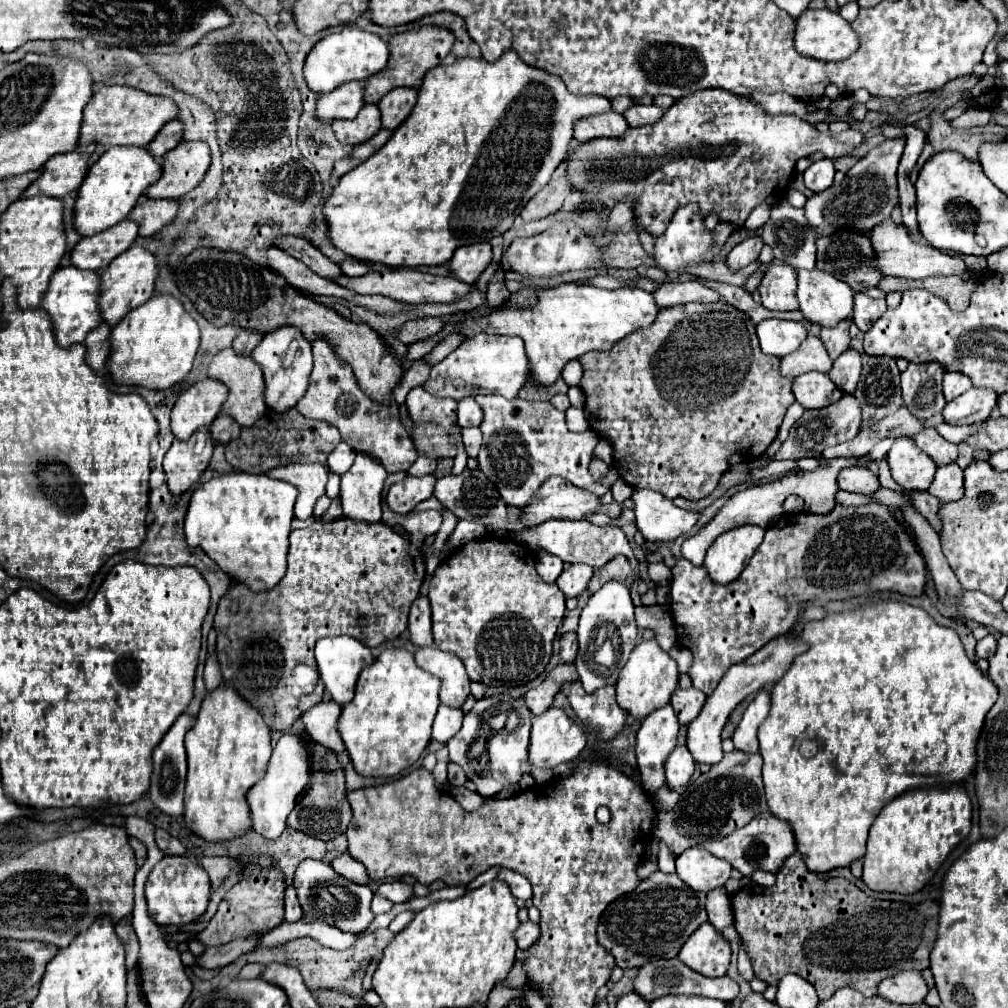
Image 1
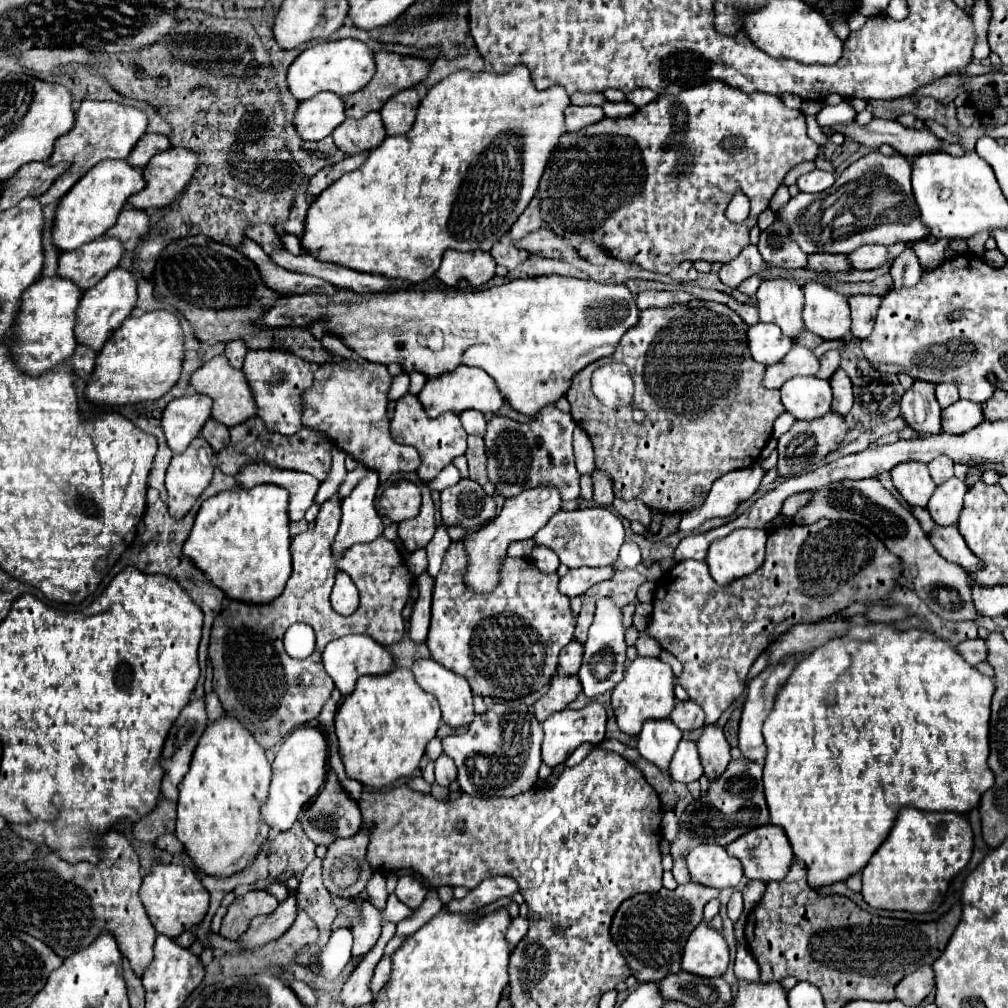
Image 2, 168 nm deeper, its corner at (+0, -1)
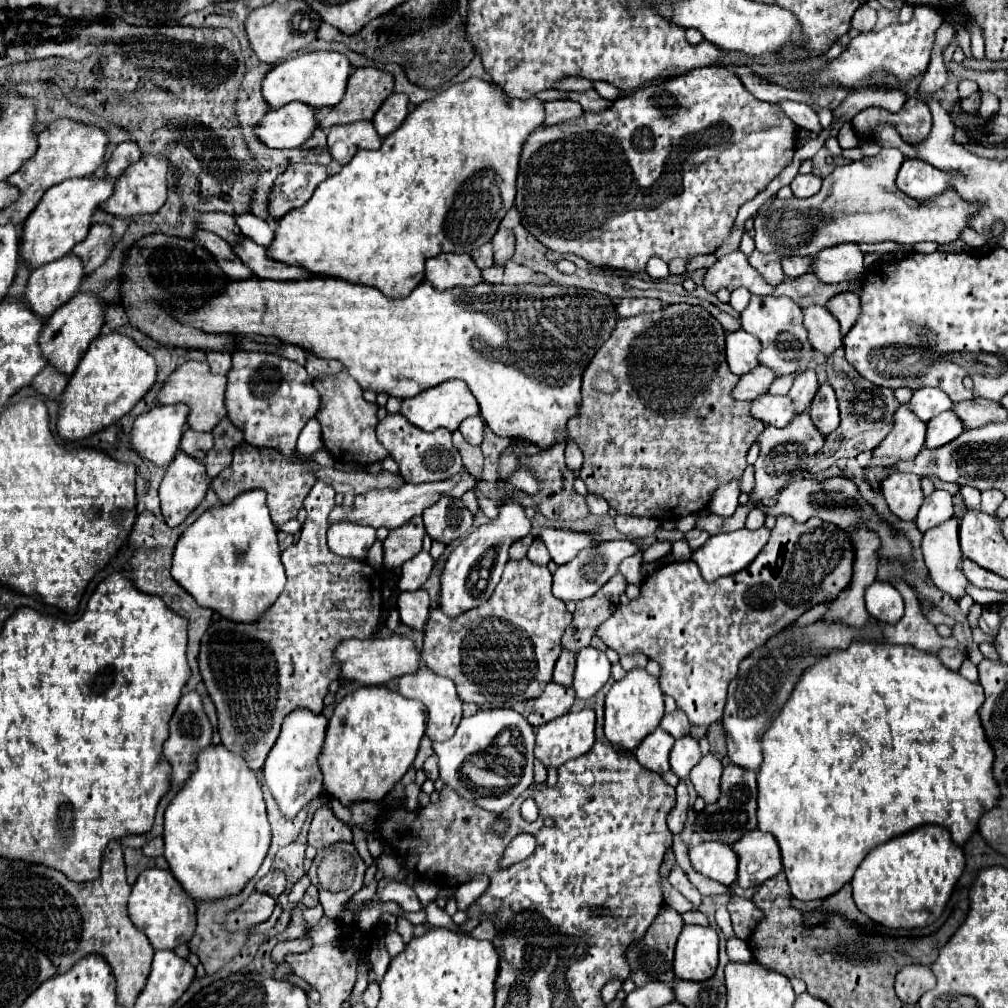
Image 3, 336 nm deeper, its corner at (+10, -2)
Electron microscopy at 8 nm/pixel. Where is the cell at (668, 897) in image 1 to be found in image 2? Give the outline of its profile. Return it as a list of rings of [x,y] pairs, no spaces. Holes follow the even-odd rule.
[[[689,882],[679,886],[679,896],[663,896],[663,888],[657,894],[637,894],[625,900],[613,916],[611,936],[617,948],[629,962],[629,968],[637,982],[661,982],[667,974],[681,972],[681,954],[685,940],[703,920],[703,906],[719,896],[719,890]]]

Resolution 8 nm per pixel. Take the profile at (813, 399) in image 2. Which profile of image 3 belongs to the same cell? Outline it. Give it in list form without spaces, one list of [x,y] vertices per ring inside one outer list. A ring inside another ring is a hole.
[[[765,393],[753,401],[753,417],[773,427],[787,427],[795,417],[795,403],[789,395]]]

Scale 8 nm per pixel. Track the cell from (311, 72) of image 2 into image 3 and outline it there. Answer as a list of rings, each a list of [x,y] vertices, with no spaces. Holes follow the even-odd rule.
[[[313,51],[277,63],[263,79],[263,95],[271,109],[279,109],[291,101],[303,101],[317,109],[337,105],[347,89],[353,65],[339,51]]]

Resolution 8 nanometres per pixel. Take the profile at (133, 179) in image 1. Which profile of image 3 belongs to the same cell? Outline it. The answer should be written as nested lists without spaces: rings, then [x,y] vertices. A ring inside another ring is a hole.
[[[73,177],[69,181],[63,181],[59,185],[53,185],[43,199],[39,201],[39,205],[35,207],[35,211],[27,217],[25,227],[23,227],[23,235],[21,235],[21,255],[27,261],[27,265],[31,269],[37,269],[49,261],[55,261],[67,253],[71,253],[71,249],[83,241],[91,229],[91,217],[95,213],[95,209],[99,207],[99,203],[103,203],[105,199],[109,199],[115,191],[115,185],[103,177]]]

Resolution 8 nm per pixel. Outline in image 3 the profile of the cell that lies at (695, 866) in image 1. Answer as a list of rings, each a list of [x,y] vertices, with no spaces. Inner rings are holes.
[[[707,841],[689,849],[693,869],[713,881],[731,885],[737,879],[737,855],[729,845]]]

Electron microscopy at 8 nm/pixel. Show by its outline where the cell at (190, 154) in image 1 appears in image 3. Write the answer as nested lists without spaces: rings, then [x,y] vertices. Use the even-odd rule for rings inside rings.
[[[143,155],[137,163],[127,167],[127,171],[115,181],[117,191],[101,205],[101,209],[115,217],[133,217],[159,211],[167,199],[167,169],[169,169],[167,157]]]

